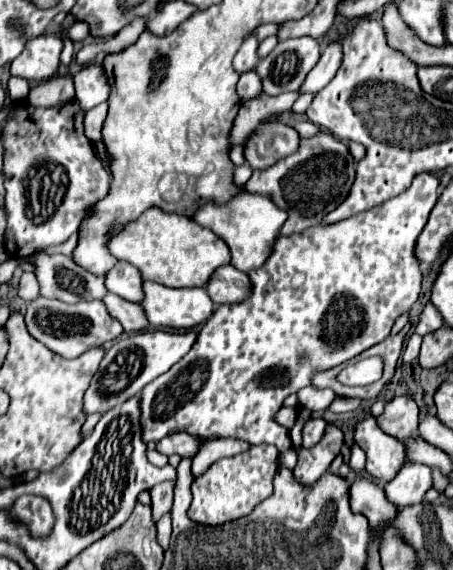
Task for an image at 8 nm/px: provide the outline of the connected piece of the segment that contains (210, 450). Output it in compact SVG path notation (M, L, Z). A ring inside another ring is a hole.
M214 439L204 445L204 471L222 457L232 457L238 453L244 453L244 449L250 449L248 441L242 439Z

